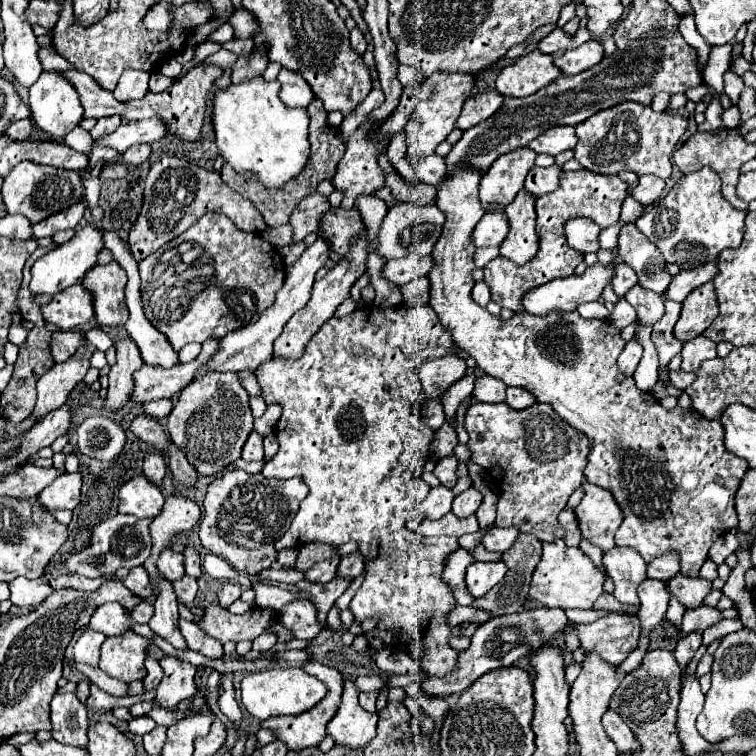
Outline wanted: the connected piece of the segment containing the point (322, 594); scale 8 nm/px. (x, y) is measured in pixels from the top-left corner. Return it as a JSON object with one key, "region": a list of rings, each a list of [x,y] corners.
{"region":[[[335,579],[335,581],[329,581],[325,585],[315,585],[315,583],[309,583],[309,581],[299,581],[297,587],[311,595],[311,601],[313,601],[313,605],[317,609],[317,621],[319,621],[321,627],[325,627],[325,619],[327,619],[329,609],[333,607],[335,599],[339,595],[343,595],[343,591],[349,587],[349,583],[343,581],[343,579]]]}

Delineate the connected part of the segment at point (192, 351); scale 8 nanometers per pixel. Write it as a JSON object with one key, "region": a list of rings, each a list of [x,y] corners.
{"region":[[[189,343],[189,345],[185,345],[185,347],[179,351],[179,363],[191,361],[199,351],[201,351],[201,345],[199,345],[199,343]]]}

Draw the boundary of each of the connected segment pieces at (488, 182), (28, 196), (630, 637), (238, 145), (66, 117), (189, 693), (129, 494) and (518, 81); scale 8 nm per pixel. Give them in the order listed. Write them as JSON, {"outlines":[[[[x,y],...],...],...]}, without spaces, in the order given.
{"outlines":[[[[515,149],[499,157],[489,171],[481,177],[479,199],[481,203],[509,205],[515,195],[523,189],[523,181],[529,169],[535,167],[537,155],[531,149]]],[[[23,161],[5,177],[1,195],[3,195],[3,201],[5,201],[9,213],[21,213],[31,223],[39,223],[43,219],[51,217],[53,213],[67,209],[69,205],[83,199],[85,191],[81,185],[81,177],[77,173],[61,171],[55,167],[41,167],[37,163]]],[[[611,613],[591,625],[573,625],[585,655],[599,655],[609,665],[619,665],[637,647],[641,625],[635,615]]],[[[255,77],[247,83],[219,89],[213,103],[213,125],[221,157],[237,173],[253,173],[267,189],[283,189],[299,177],[311,159],[307,111],[289,109],[277,93],[279,81],[267,83]]],[[[43,71],[39,81],[29,89],[29,103],[31,103],[31,117],[35,123],[49,135],[63,139],[83,117],[83,105],[79,101],[79,93],[75,93],[75,87],[71,81],[63,77],[61,71]]],[[[163,655],[159,665],[165,671],[165,677],[161,679],[157,687],[157,701],[165,709],[175,709],[175,705],[183,699],[193,697],[195,693],[195,667],[187,661],[181,661],[175,655]]],[[[139,475],[129,479],[119,489],[119,513],[135,515],[139,519],[155,519],[161,513],[163,495],[157,485]]],[[[535,49],[499,73],[497,91],[503,97],[529,97],[531,93],[547,87],[559,75],[561,69],[553,63],[553,55],[545,55]]]]}

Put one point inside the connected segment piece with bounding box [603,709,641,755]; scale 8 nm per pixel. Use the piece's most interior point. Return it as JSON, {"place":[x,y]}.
{"place":[618,731]}

